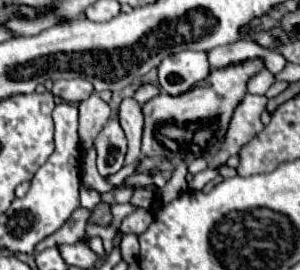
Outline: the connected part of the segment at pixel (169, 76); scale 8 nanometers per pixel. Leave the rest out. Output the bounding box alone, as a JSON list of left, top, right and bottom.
[158,53,210,95]

